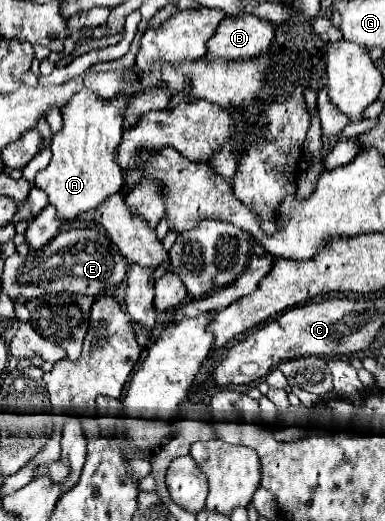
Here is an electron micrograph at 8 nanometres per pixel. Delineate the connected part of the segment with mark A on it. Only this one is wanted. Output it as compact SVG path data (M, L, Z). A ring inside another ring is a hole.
M82 88L76 92L64 106L62 106L62 130L52 136L52 160L50 164L36 174L36 186L46 190L50 204L56 208L60 220L76 220L80 212L92 210L98 204L102 204L110 194L122 190L122 170L114 160L116 146L120 142L122 134L122 120L124 120L124 110L128 108L130 96L118 94L116 98L104 100L96 94L92 94L88 88Z

